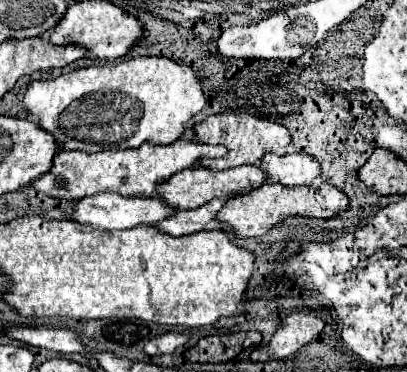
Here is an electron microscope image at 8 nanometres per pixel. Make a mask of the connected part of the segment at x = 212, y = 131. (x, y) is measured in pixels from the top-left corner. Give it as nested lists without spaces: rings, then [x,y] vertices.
[[[249,113],[211,115],[195,127],[195,133],[197,133],[197,141],[211,143],[211,145],[225,145],[229,149],[229,153],[221,159],[203,159],[201,161],[203,167],[209,167],[213,171],[223,171],[223,169],[231,169],[231,167],[239,167],[239,165],[253,165],[253,163],[259,163],[259,159],[267,153],[283,155],[285,147],[291,143],[291,133],[281,123],[273,123],[269,119],[255,117]]]

